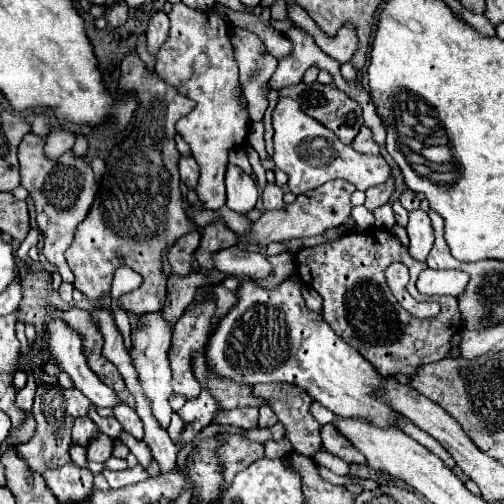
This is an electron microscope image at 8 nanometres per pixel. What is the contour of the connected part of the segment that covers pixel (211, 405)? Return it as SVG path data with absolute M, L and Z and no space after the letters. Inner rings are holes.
M202 385L202 393L200 393L198 397L194 397L192 401L188 401L188 403L178 411L178 415L180 415L180 417L186 421L186 425L188 425L186 431L184 431L184 435L182 435L180 441L178 441L178 447L188 445L200 429L204 429L206 425L210 425L210 421L212 421L212 417L214 417L216 411L220 411L220 403L216 401L216 397L212 397L208 385Z

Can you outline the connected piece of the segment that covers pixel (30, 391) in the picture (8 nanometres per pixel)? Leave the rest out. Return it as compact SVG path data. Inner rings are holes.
M27 366L25 367L25 370L28 371L28 379L25 387L18 392L18 395L16 395L16 405L18 405L19 409L22 409L22 411L28 413L32 410L36 392L35 390L37 389L38 384L36 383L33 373L30 372L30 368Z

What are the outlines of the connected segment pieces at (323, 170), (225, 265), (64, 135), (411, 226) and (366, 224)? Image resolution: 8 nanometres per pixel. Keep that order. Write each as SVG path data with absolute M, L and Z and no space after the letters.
M278 97L278 103L272 111L272 127L274 155L270 159L276 163L276 169L288 175L288 187L294 195L316 189L332 179L346 179L356 185L356 189L366 191L368 187L382 185L392 175L388 163L380 155L362 155L356 153L350 145L340 143L340 139L328 127L308 117L290 97Z
M228 247L224 251L218 251L214 257L214 265L216 269L238 277L248 275L254 279L268 279L270 275L274 275L274 267L266 255L258 251L244 251L238 247Z
M58 127L58 129L54 129L54 131L48 135L48 139L46 139L46 155L48 155L50 159L56 159L56 157L60 157L62 153L70 151L72 145L74 145L74 141L76 141L76 135L74 135L72 131L68 131L68 129L64 129L64 127Z
M422 209L410 211L410 221L408 221L406 231L410 237L410 255L418 261L426 261L434 245L434 229L426 211Z
M364 205L354 207L352 217L354 217L354 221L356 221L356 227L358 227L358 229L362 229L362 231L366 231L366 229L374 227L374 215L372 215Z

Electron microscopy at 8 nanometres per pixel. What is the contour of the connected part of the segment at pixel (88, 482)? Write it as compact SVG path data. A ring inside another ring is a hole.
M72 463L62 465L60 469L48 469L42 473L50 491L62 503L84 501L92 495L92 473L88 469L76 467Z

